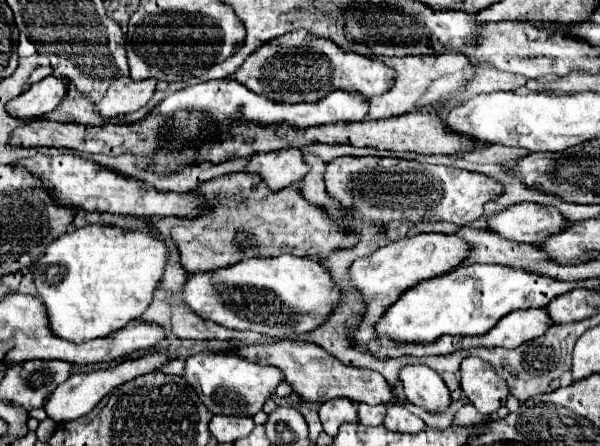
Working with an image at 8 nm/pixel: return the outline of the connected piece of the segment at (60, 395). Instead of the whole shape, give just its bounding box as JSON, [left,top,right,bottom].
[44,353,170,423]

